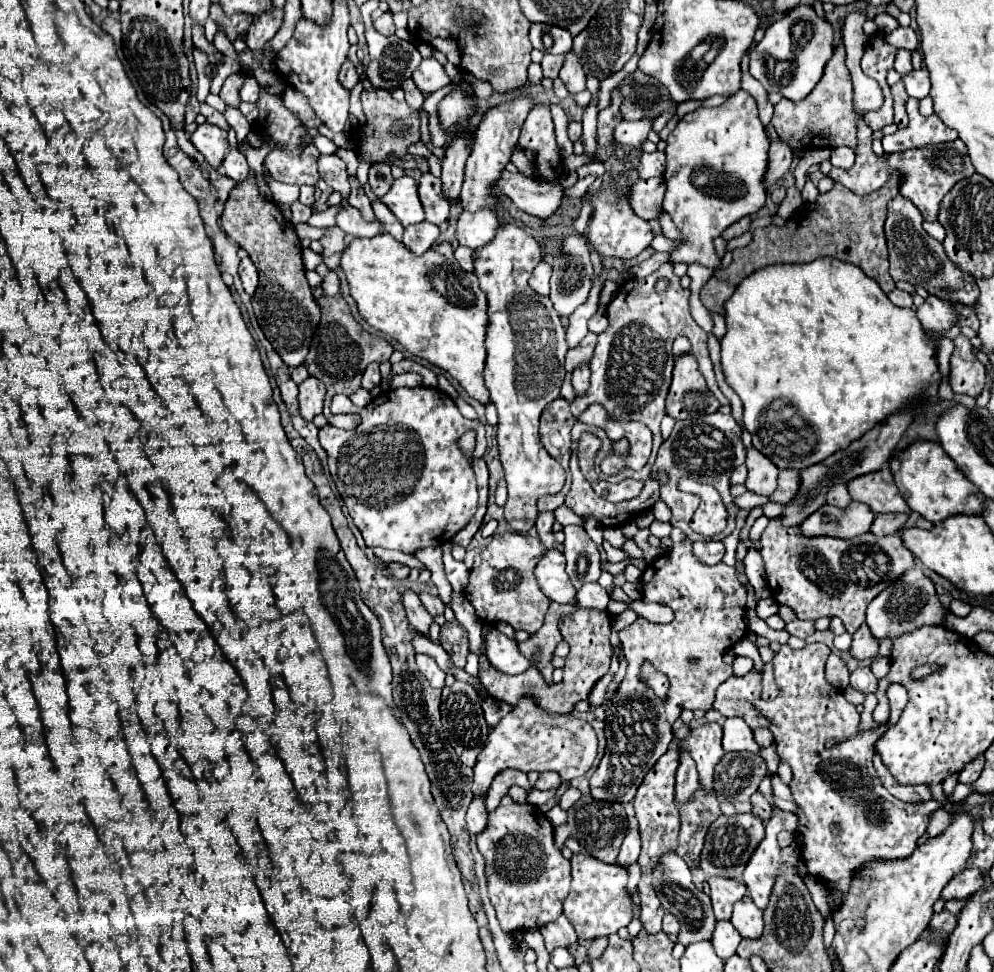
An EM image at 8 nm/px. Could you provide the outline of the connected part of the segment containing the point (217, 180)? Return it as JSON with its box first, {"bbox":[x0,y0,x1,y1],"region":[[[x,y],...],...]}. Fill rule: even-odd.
{"bbox":[210,170,236,204],"region":[[[210,170],[210,182],[212,182],[212,186],[214,186],[216,192],[218,192],[218,202],[222,202],[222,204],[226,202],[230,190],[236,186],[234,180],[228,180],[228,176],[222,176],[222,174],[216,172],[216,170]]]}

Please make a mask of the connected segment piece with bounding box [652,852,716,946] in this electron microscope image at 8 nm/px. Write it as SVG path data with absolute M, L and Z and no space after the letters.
M670 852L670 854L662 856L660 864L652 872L652 882L654 882L656 896L660 898L662 906L670 914L674 914L678 918L678 922L680 922L678 942L682 942L684 946L690 946L690 944L700 942L700 940L712 940L716 918L714 918L714 912L712 912L710 898L702 898L702 892L696 890L696 886L692 882L690 868L686 866L686 862L678 854Z

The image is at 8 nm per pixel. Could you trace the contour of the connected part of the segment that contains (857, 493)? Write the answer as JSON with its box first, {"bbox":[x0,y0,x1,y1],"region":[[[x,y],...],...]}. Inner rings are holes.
{"bbox":[848,468,912,514],"region":[[[882,468],[878,472],[870,472],[864,476],[854,478],[848,482],[850,496],[856,502],[866,504],[876,514],[888,514],[888,512],[904,512],[912,514],[904,498],[900,496],[890,468]]]}

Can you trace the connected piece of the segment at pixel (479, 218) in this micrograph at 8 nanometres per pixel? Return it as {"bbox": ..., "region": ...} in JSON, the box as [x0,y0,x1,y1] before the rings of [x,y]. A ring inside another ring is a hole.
{"bbox":[456,210,500,250],"region":[[[480,210],[476,214],[462,212],[456,226],[456,238],[462,246],[476,250],[494,238],[498,226],[500,222],[494,212],[488,212],[488,210]]]}

